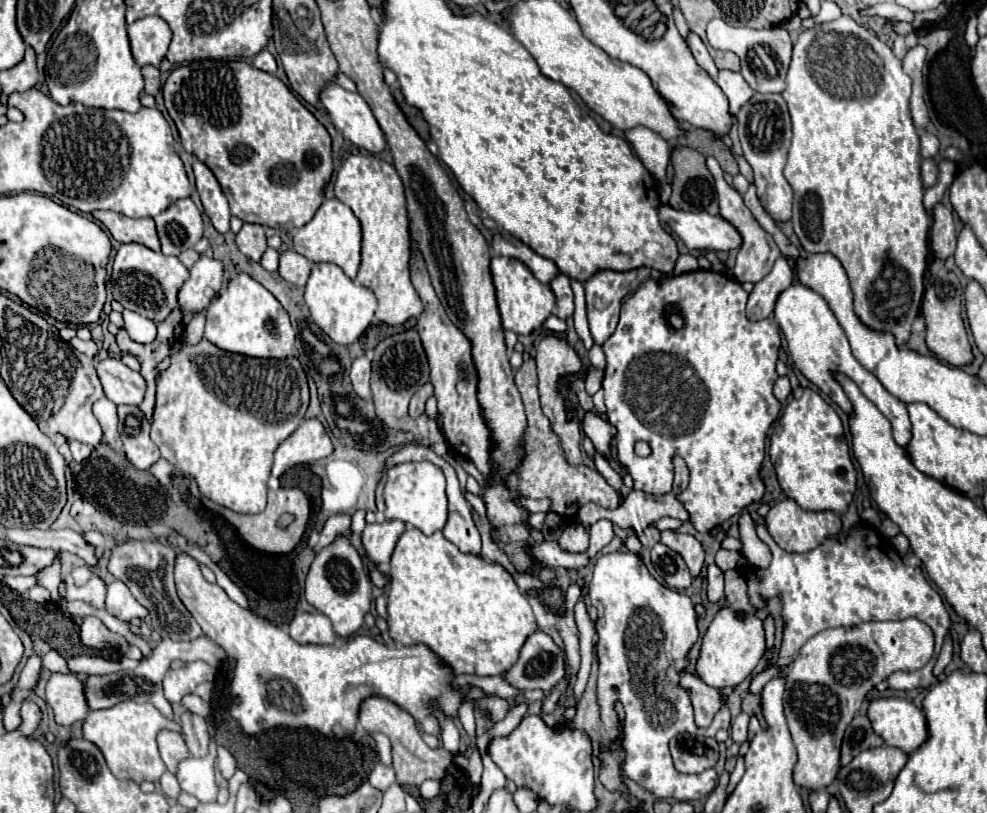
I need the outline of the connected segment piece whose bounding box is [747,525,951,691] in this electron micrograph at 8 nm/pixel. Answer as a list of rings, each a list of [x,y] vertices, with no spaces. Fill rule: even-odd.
[[[757,525],[757,535],[771,549],[773,559],[765,571],[757,569],[757,573],[761,575],[761,583],[747,581],[749,597],[757,609],[763,609],[761,597],[771,599],[779,595],[783,601],[785,631],[783,631],[783,645],[777,661],[781,667],[787,667],[795,659],[801,645],[809,637],[829,627],[853,627],[867,621],[893,621],[893,619],[915,617],[927,623],[935,633],[933,659],[919,671],[893,673],[887,679],[887,683],[891,689],[897,691],[913,691],[917,687],[927,689],[935,685],[935,677],[931,669],[939,657],[941,645],[951,627],[947,609],[941,601],[941,595],[925,581],[923,571],[919,567],[909,569],[883,533],[879,533],[873,527],[859,525],[847,537],[845,543],[839,543],[835,537],[829,537],[825,543],[821,543],[819,547],[807,553],[783,551],[771,539],[765,525]]]

